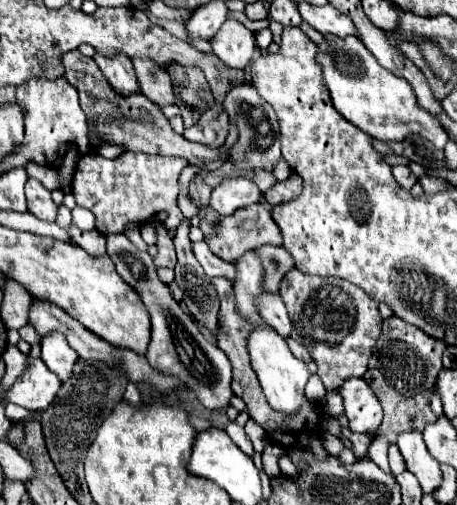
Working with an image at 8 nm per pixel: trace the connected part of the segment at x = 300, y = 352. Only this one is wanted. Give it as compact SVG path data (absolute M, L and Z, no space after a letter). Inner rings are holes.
M292 338L286 339L286 341L289 346L289 349L291 350L293 355L295 355L295 357L297 357L297 359L299 359L305 363L309 363L309 362L313 361L309 354L309 351L307 351L307 349L304 345L301 345L301 343L295 341Z

